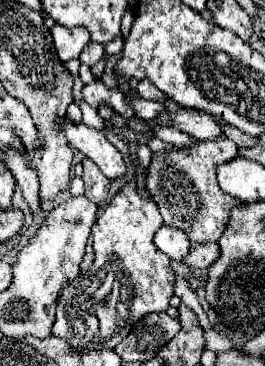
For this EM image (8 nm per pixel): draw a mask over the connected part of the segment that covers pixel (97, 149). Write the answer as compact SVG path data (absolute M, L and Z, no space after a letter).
M63 119L63 129L65 129L69 145L79 149L85 157L93 159L107 179L117 179L117 177L125 175L127 167L125 167L123 155L117 151L115 145L111 145L107 141L103 131L91 129L83 123L73 125L67 119Z

